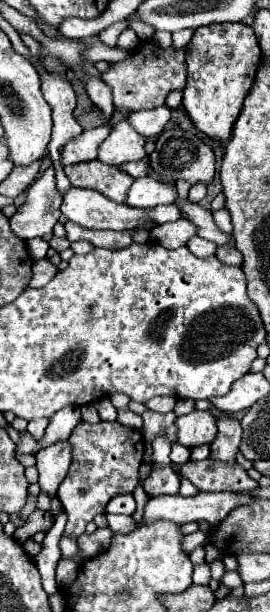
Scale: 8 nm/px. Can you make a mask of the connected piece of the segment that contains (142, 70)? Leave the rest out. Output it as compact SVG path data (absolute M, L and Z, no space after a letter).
M143 40L137 50L123 62L111 66L109 72L101 74L103 82L113 92L113 106L127 110L149 110L165 104L165 98L171 90L183 90L185 84L185 50L173 52L159 50L153 42Z

